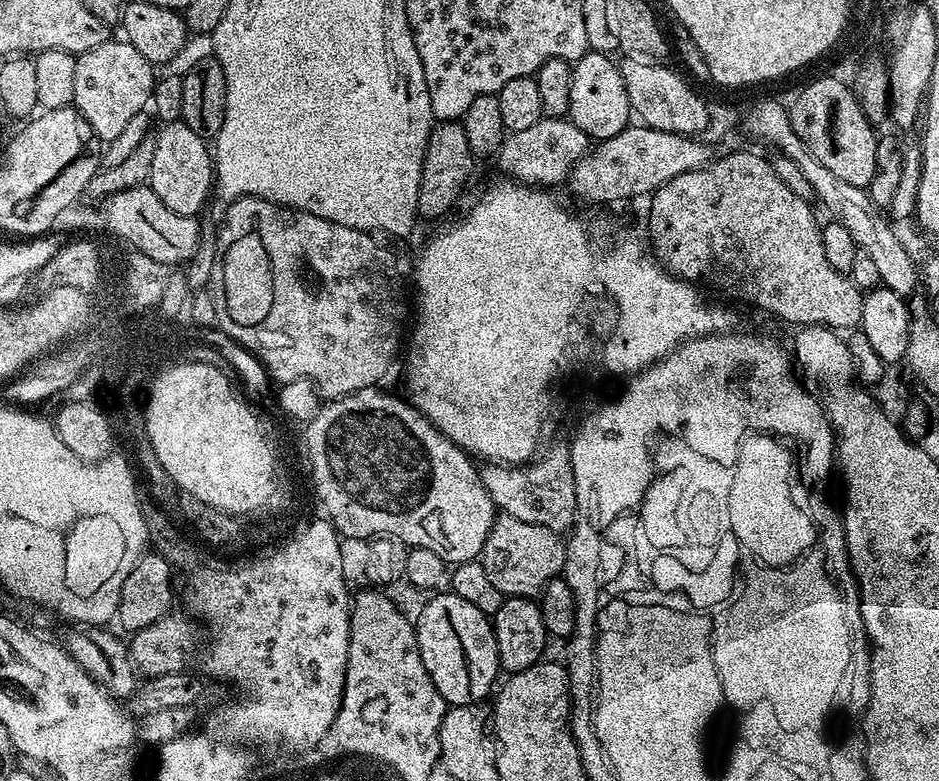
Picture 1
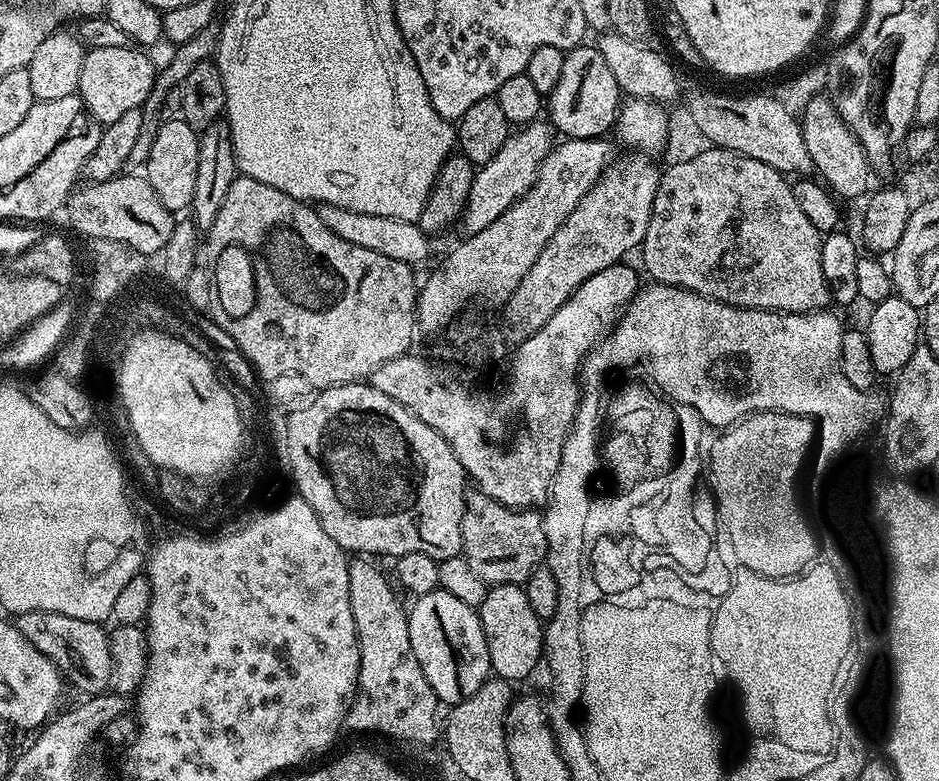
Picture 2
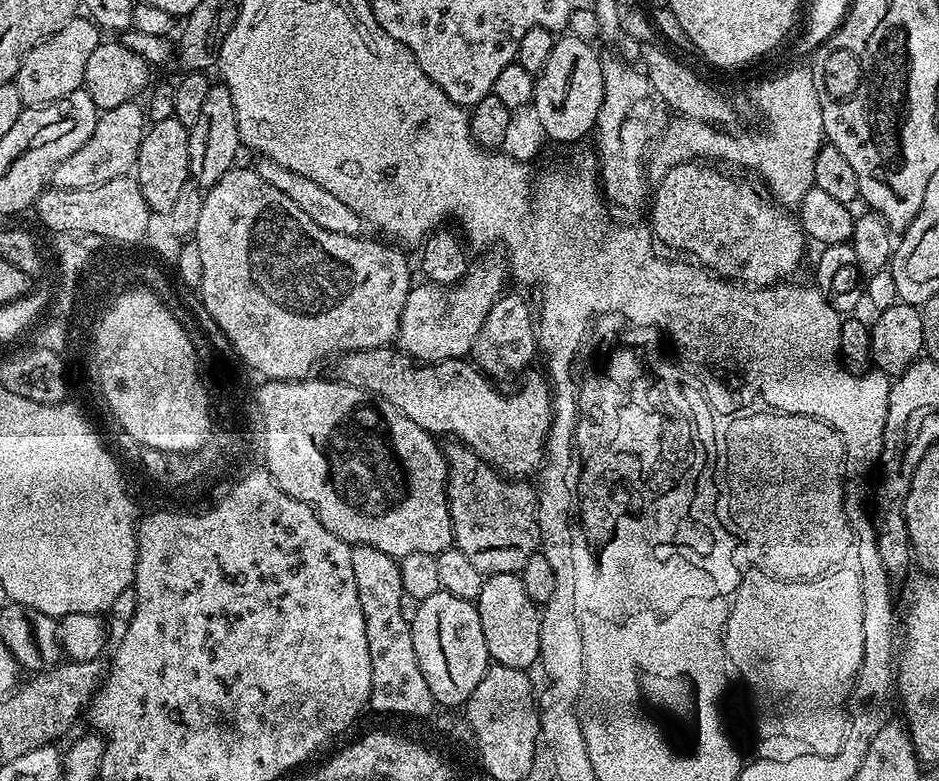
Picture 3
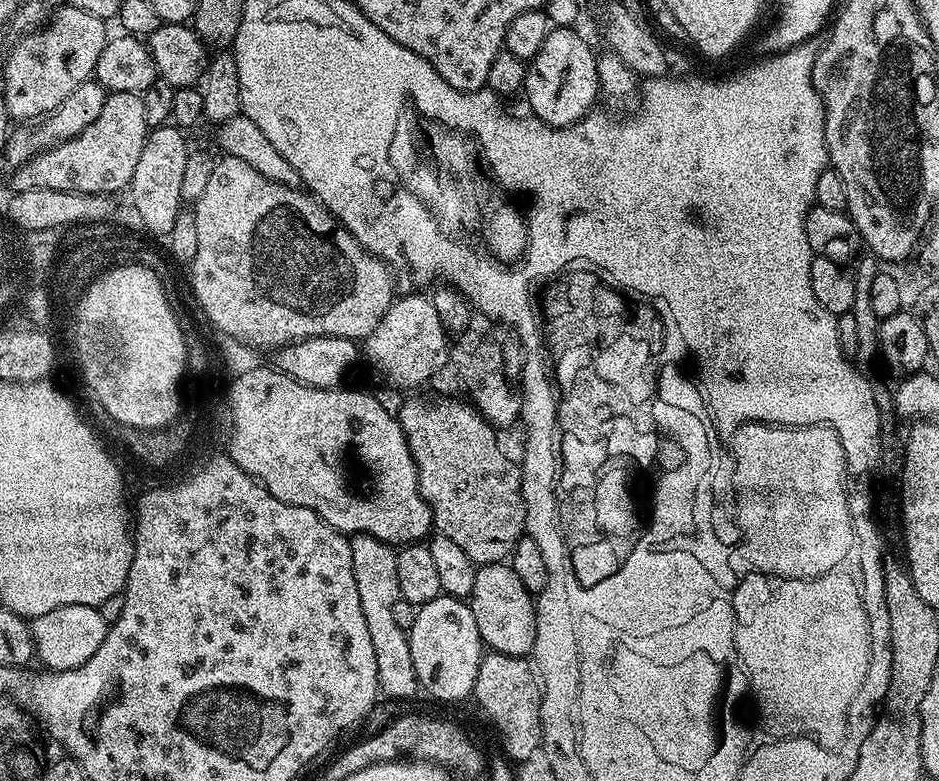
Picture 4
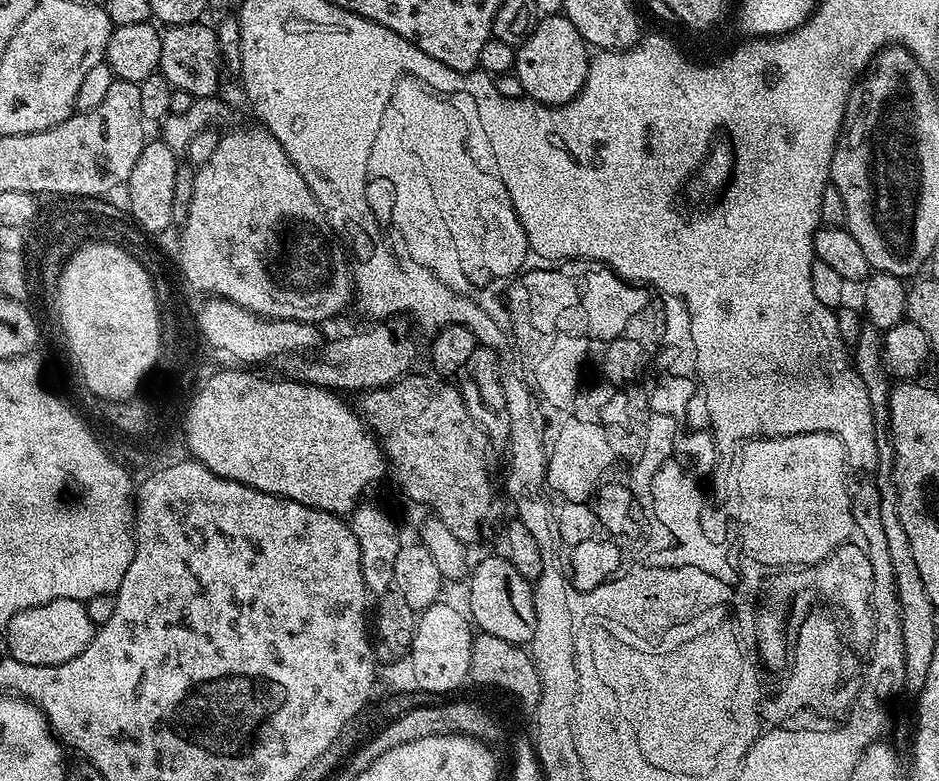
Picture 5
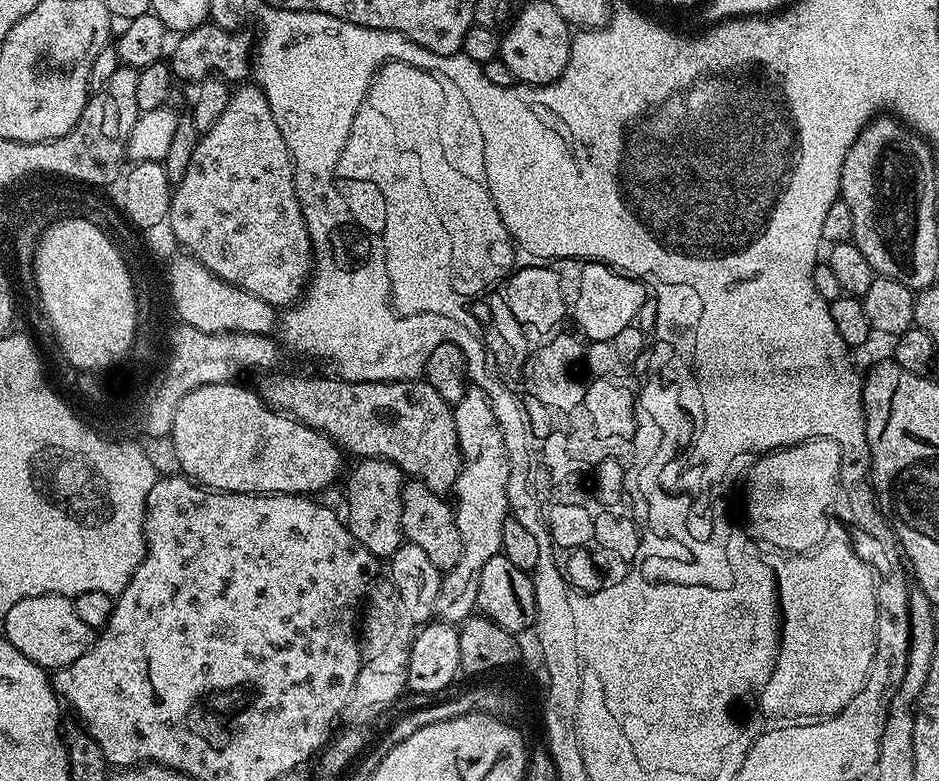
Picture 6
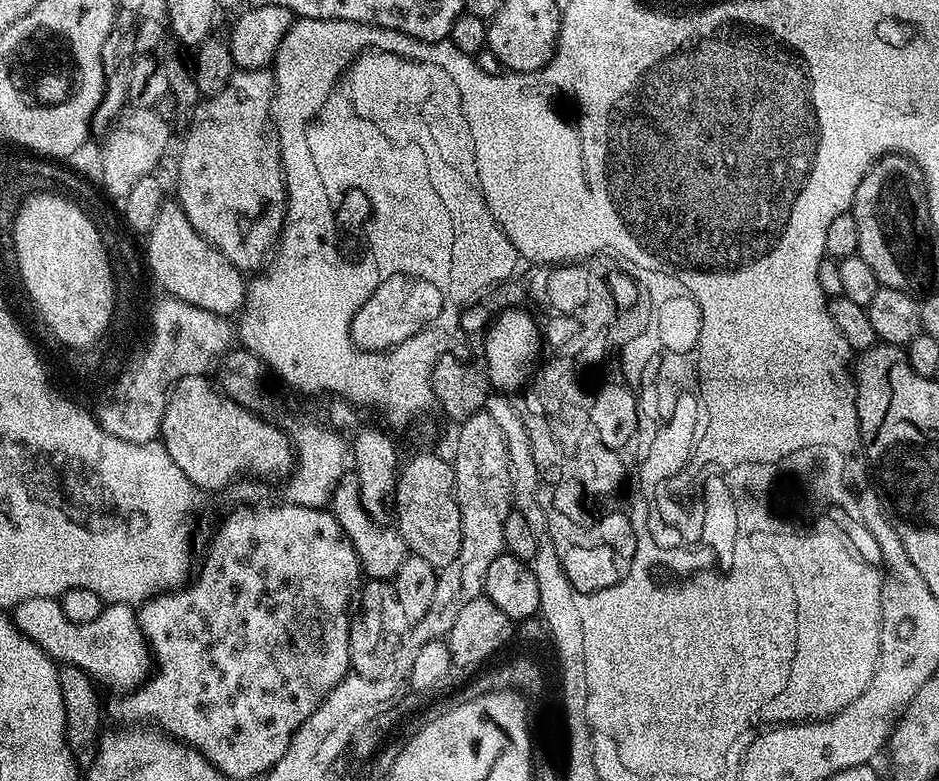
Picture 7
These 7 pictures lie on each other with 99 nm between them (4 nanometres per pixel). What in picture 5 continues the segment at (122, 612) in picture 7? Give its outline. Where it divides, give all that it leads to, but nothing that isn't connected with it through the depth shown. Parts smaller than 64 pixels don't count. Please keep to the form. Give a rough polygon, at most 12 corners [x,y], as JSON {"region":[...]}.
{"region":[[58,598],[10,618],[7,655],[30,666],[78,658],[86,603]]}

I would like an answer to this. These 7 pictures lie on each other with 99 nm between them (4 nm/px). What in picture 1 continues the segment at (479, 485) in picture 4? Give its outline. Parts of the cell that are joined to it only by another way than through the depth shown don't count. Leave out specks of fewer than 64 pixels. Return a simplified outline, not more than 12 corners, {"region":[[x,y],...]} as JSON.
{"region":[[497,515],[480,551],[507,598],[539,597],[564,570],[561,533]]}

